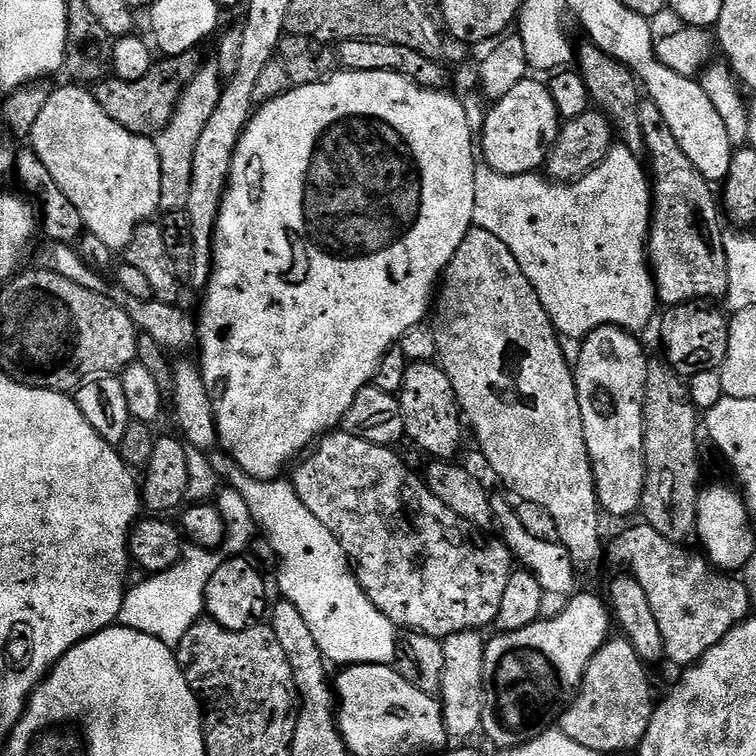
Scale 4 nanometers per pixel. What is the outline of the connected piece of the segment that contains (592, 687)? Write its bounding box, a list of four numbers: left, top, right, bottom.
[558,639,656,754]

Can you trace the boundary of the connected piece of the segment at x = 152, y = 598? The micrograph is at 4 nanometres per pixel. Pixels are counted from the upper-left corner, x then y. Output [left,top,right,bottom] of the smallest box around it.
[119,547,221,646]

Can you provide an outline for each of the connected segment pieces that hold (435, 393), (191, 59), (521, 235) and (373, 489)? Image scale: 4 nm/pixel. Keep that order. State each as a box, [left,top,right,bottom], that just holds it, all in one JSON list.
[[398,363,466,461],[94,50,200,138],[473,146,658,342],[290,430,514,638]]

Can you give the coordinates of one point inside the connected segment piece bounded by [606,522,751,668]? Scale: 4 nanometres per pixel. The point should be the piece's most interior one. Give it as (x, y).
(695, 604)

